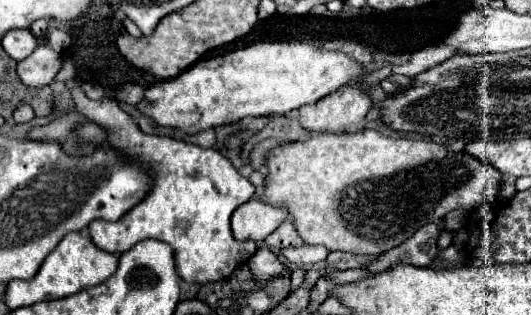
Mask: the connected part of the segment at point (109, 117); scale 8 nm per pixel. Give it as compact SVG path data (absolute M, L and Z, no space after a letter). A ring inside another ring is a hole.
M74 86L70 94L76 102L76 110L108 132L110 144L118 144L118 148L126 148L126 152L138 152L138 156L146 156L150 164L158 164L158 180L142 204L136 204L118 222L94 220L88 226L92 242L98 248L122 254L136 242L148 238L168 242L174 248L180 278L200 284L224 280L252 258L258 250L256 242L238 242L230 230L230 216L254 196L254 186L232 166L230 160L214 148L200 148L168 136L142 134L136 122L120 110L118 102L112 98L104 98L102 102L90 100L82 86Z

